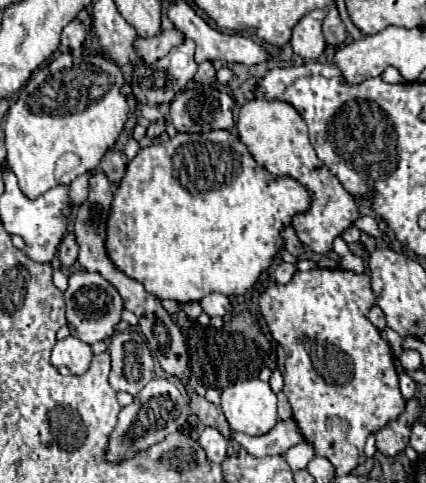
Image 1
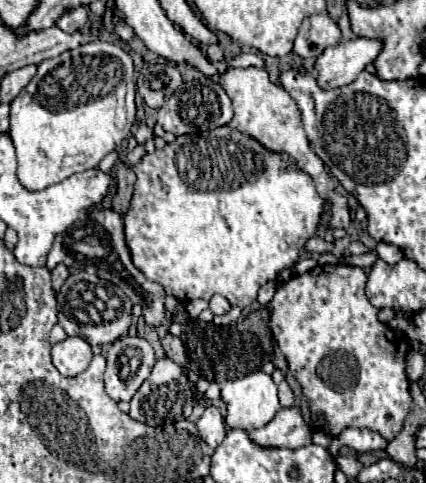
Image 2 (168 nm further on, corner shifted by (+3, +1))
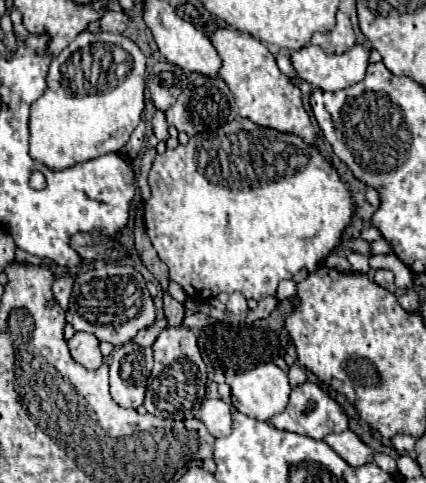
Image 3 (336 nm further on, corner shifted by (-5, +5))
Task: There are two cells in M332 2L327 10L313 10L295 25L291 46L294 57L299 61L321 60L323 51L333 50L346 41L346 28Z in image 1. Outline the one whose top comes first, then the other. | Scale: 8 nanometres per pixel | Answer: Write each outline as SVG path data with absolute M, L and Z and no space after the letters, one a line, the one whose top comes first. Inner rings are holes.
M332 2L327 8L325 19L323 20L322 31L329 50L342 46L346 41L346 28L337 11L336 3Z
M313 10L295 25L290 43L293 46L294 57L301 57L299 61L321 60L323 51L328 51L322 31L326 12L327 10Z

